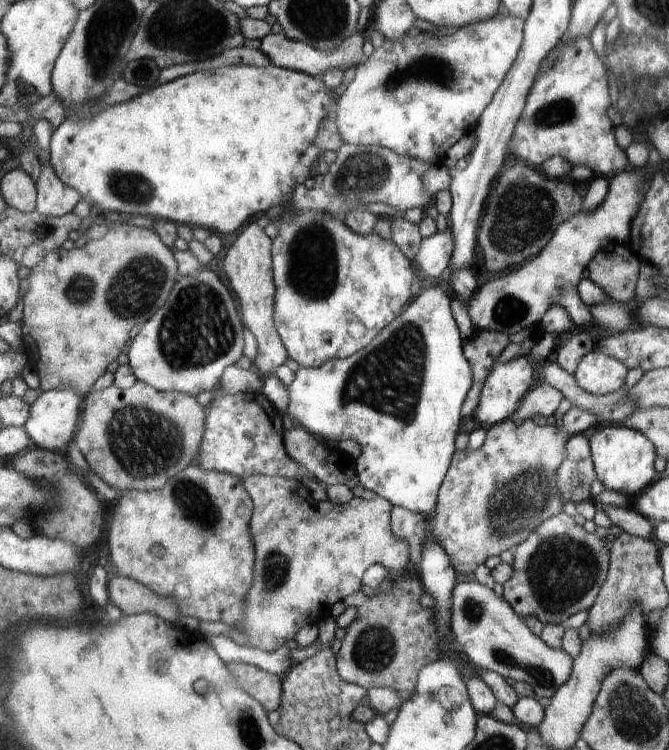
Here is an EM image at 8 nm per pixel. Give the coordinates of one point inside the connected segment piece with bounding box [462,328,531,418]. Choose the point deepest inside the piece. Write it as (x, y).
(482, 350)

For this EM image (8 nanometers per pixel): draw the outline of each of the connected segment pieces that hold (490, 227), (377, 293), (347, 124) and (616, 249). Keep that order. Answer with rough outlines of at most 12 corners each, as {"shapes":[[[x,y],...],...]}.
{"shapes":[[[517,160],[493,181],[478,246],[498,274],[583,208],[570,182]],[[320,211],[278,226],[276,327],[300,367],[405,312],[393,241]],[[522,17],[384,39],[338,97],[342,140],[430,165],[474,132]],[[612,240],[590,262],[589,279],[610,298],[633,297],[641,263]]]}

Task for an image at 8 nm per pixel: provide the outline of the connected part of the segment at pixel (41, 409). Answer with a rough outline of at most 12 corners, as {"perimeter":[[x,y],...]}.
{"perimeter":[[72,389],[43,391],[25,426],[51,451],[74,443],[84,411]]}

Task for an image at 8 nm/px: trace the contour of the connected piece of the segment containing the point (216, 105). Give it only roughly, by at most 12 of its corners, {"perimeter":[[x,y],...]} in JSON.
{"perimeter":[[194,71],[56,128],[102,212],[232,234],[288,203],[332,96]]}

